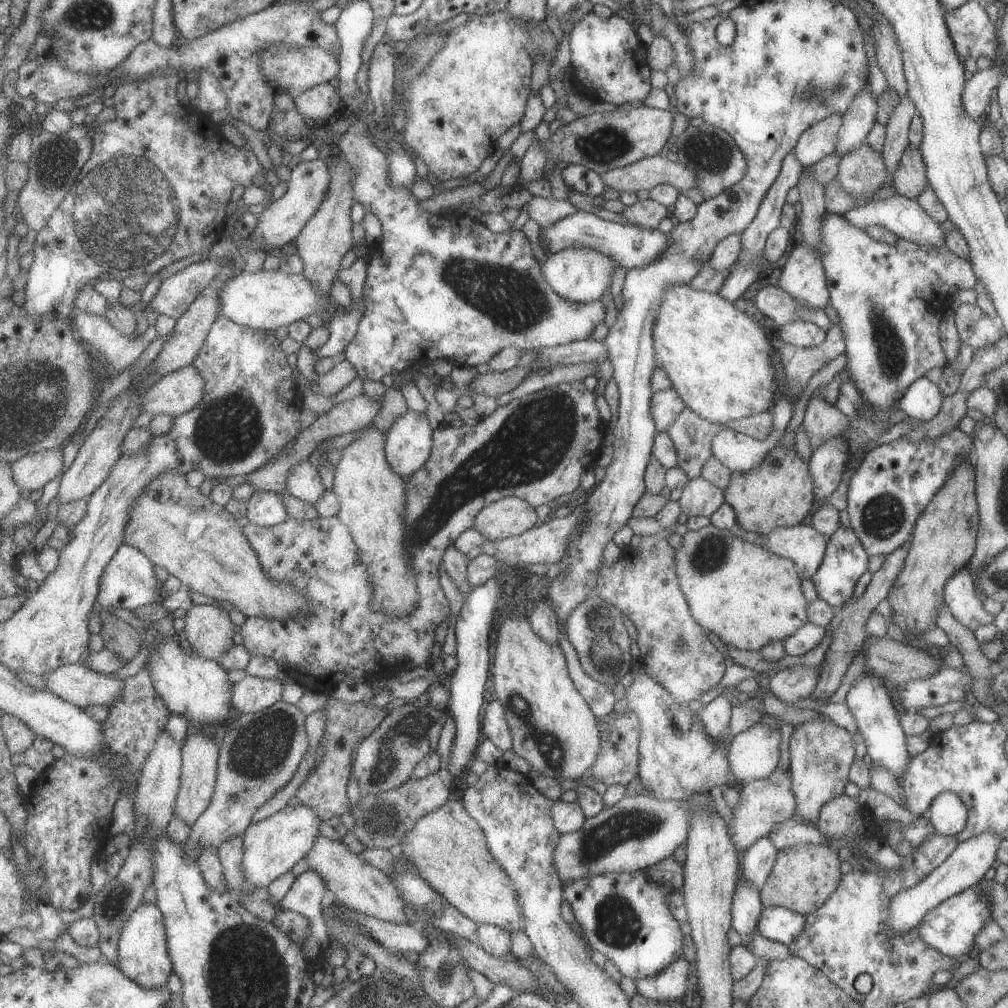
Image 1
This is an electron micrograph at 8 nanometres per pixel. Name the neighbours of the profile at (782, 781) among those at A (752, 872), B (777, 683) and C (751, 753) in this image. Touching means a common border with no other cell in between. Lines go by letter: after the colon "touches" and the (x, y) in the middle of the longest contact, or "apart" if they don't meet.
A: touches (755, 840)
B: apart
C: touches (760, 778)

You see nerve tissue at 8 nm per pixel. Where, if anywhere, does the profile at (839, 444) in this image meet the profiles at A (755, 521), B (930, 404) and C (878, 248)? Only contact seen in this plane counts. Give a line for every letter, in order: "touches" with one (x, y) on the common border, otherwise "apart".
A: touches (811, 483)
B: apart
C: touches (847, 452)

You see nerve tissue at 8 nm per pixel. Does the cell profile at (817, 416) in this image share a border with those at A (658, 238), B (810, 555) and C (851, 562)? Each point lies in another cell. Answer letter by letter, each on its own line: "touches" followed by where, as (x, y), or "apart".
A: apart
B: apart
C: apart

